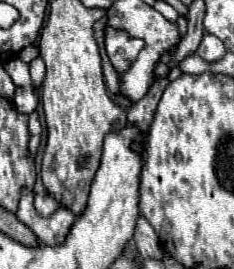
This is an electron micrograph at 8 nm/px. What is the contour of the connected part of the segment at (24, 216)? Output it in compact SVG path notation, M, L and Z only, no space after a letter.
M22 189L22 199L16 215L22 223L26 223L36 233L40 243L46 243L46 245L60 245L76 221L76 215L62 206L50 217L46 219L40 217L32 205L32 193L28 189Z

